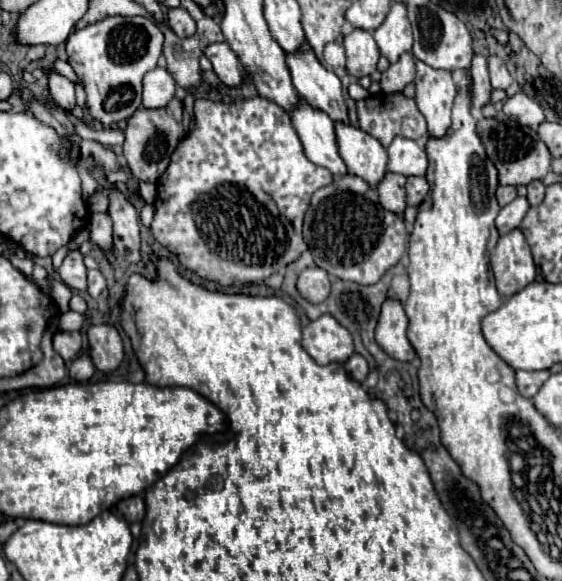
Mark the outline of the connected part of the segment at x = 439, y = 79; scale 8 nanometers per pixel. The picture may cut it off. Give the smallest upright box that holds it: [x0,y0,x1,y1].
[416,60,456,138]

